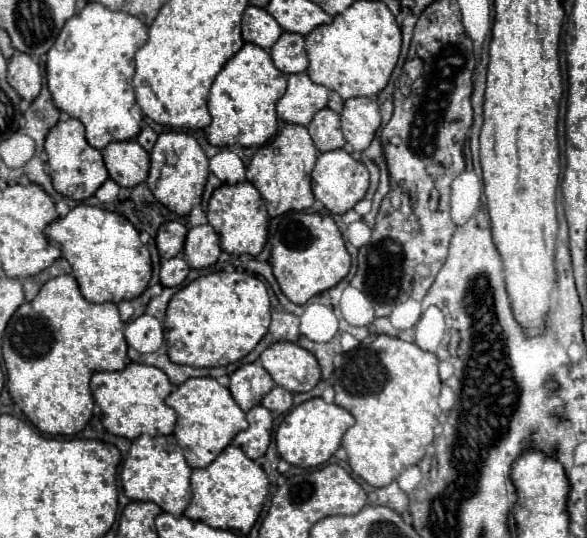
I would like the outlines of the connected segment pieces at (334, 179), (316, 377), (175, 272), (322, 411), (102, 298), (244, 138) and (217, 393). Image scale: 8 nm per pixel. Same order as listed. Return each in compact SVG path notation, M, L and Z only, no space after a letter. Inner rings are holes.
M330 150L318 156L318 162L312 170L312 190L317 200L320 200L332 214L344 214L354 208L368 190L368 170L362 162L354 160L346 150Z
M276 342L260 356L274 384L288 392L308 392L320 382L320 364L304 348L292 342Z
M182 256L170 258L170 260L162 262L160 284L162 286L180 286L186 280L188 272L190 272L190 268L188 268L188 264L186 264L186 260Z
M322 398L306 400L300 406L292 408L278 426L276 430L278 454L294 466L311 469L319 467L340 448L342 436L352 424L354 416L346 408L338 404L328 404Z
M80 204L80 206L72 208L66 218L60 218L60 220L52 222L50 226L46 226L46 236L60 246L62 256L70 262L72 276L78 280L80 292L88 302L114 302L116 304L120 300L134 300L146 290L146 286L150 282L152 262L150 262L148 246L144 246L140 242L136 228L116 212L108 212L98 206Z
M246 42L242 50L226 62L210 88L208 110L212 122L208 126L208 142L212 146L264 146L278 132L276 102L284 92L286 76L274 66L270 54L260 46Z
M212 378L186 380L182 386L176 386L172 390L172 394L166 398L166 404L178 414L174 436L182 446L184 458L190 468L206 468L232 442L232 438L248 426L246 414L234 402L228 388L220 386Z

